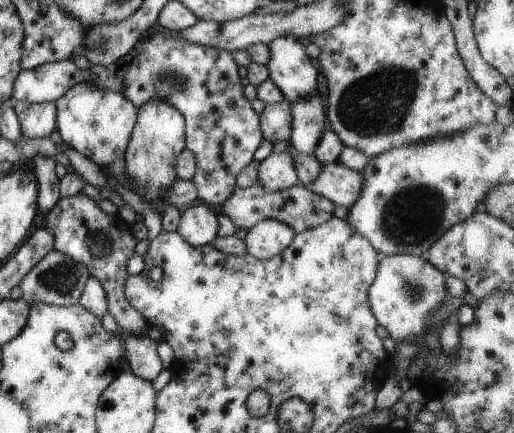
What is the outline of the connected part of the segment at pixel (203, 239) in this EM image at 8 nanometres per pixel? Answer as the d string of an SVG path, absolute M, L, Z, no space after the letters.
M194 202L180 212L176 231L189 246L203 246L217 236L218 210L201 202Z

